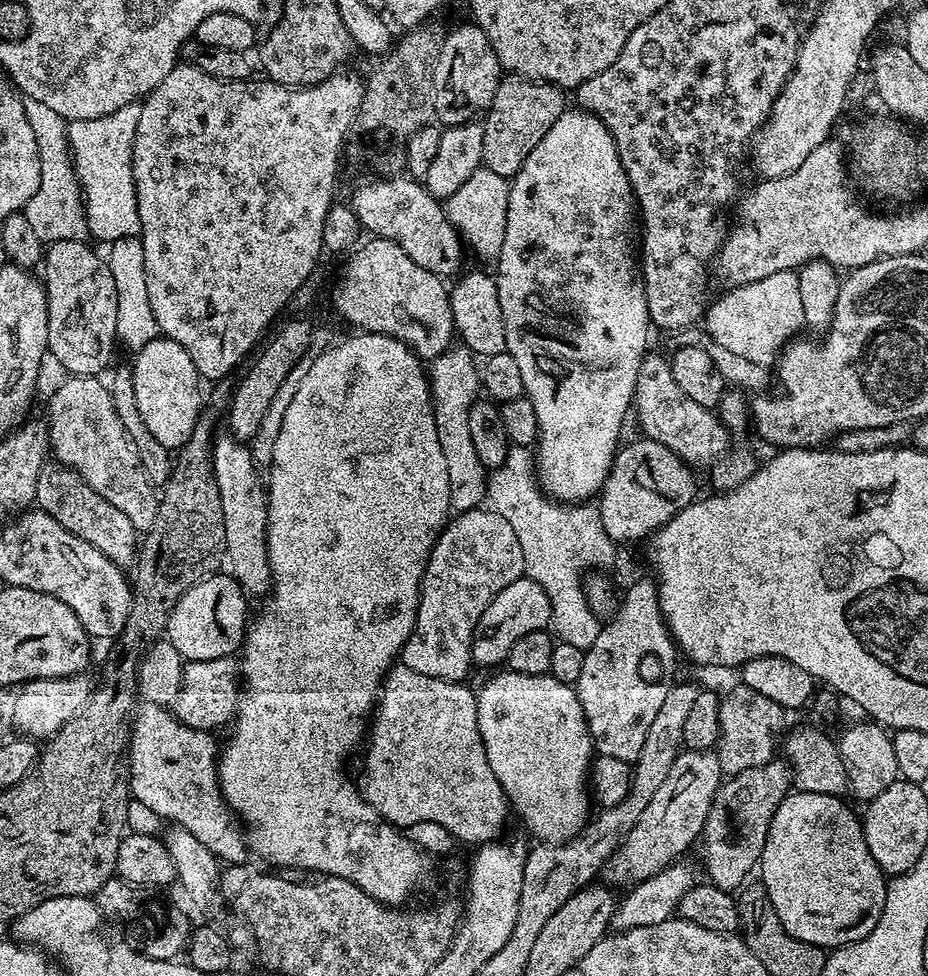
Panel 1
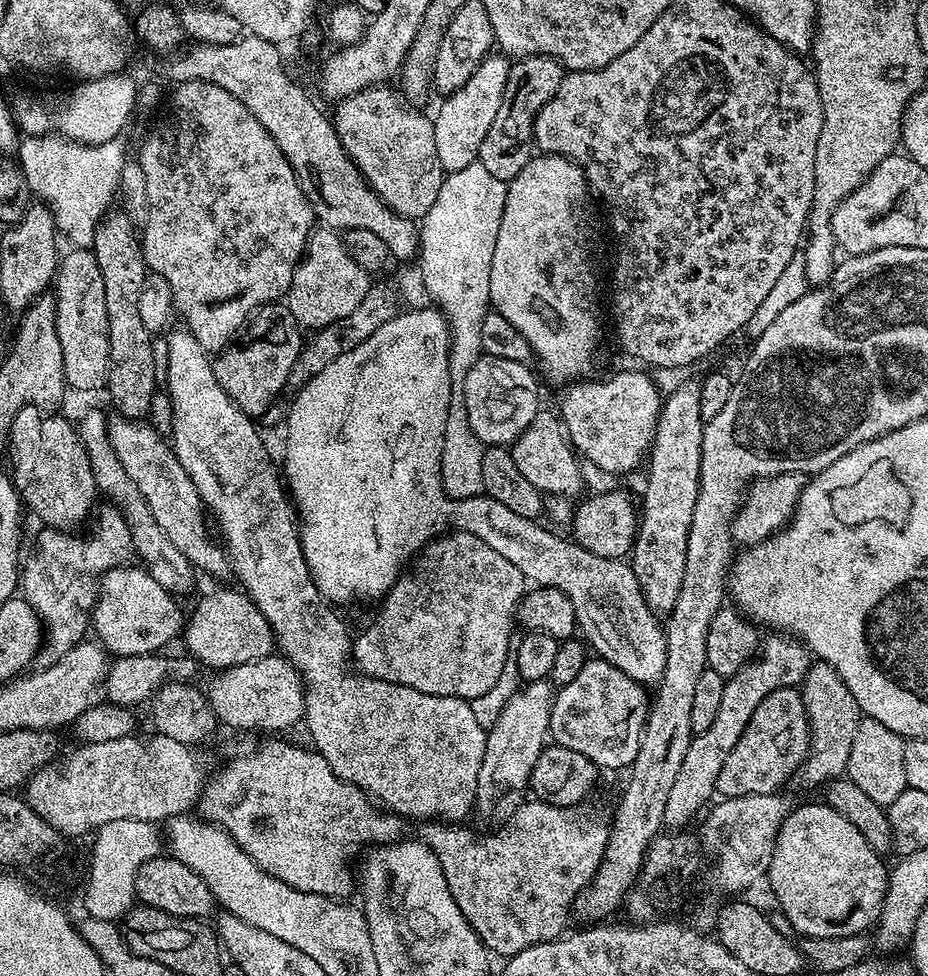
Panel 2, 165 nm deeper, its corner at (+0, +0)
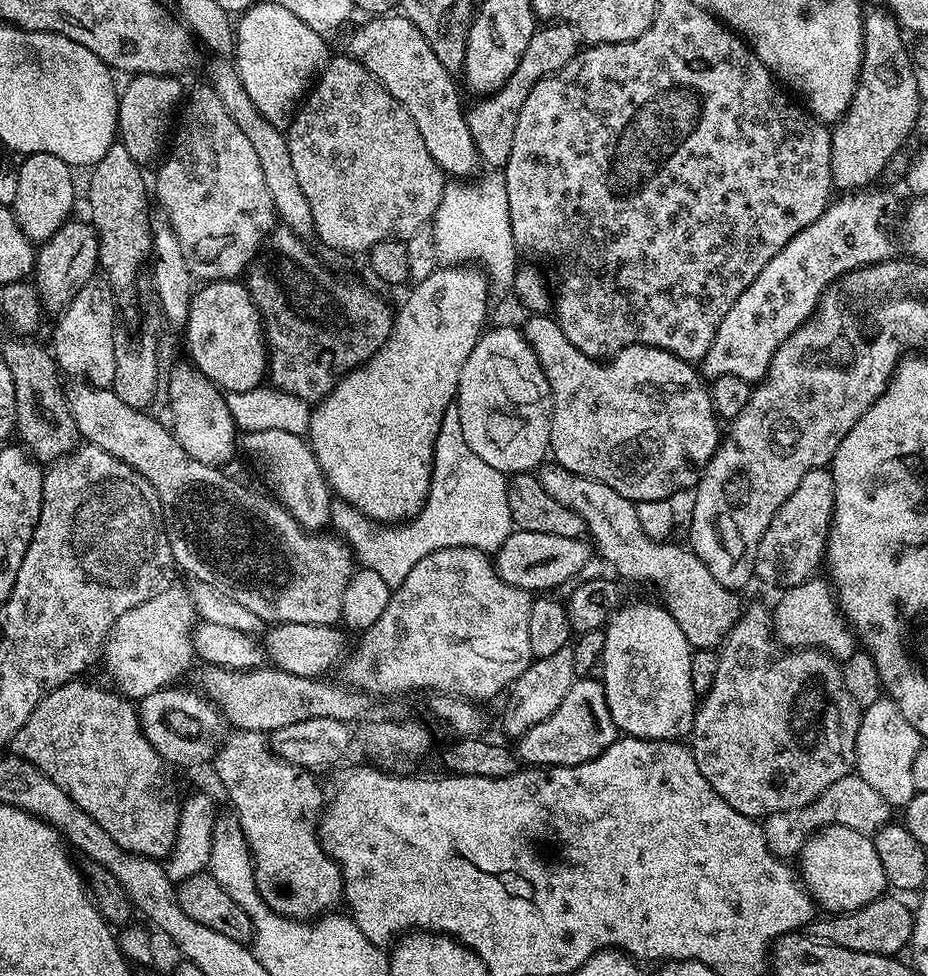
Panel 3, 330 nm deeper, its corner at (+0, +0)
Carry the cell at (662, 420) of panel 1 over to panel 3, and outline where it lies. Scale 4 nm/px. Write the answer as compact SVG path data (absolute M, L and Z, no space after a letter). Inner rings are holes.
M827 467L815 468L802 478L800 485L782 502L774 514L756 555L755 579L773 584L776 590L793 588L813 579L816 567L821 567L828 546L828 529L832 527L834 482Z

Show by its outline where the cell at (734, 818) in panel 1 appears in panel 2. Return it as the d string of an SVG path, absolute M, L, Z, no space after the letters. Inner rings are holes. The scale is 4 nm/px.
M816 660L804 675L802 685L804 705L811 725L812 745L808 748L808 757L802 762L790 781L791 787L816 788L843 777L850 762L850 749L854 747L854 734L858 734L858 726L862 713L858 702L854 702L854 694L850 694L850 686L842 682L838 670L825 660Z

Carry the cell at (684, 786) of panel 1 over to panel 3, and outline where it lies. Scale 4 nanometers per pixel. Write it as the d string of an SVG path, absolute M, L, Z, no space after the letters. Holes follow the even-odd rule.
M813 578L793 588L783 589L779 593L780 601L777 602L776 609L773 607L770 612L771 629L775 639L785 649L818 648L843 662L857 651L858 641L855 632L850 630L844 613L840 611L833 585L827 579L824 580Z

